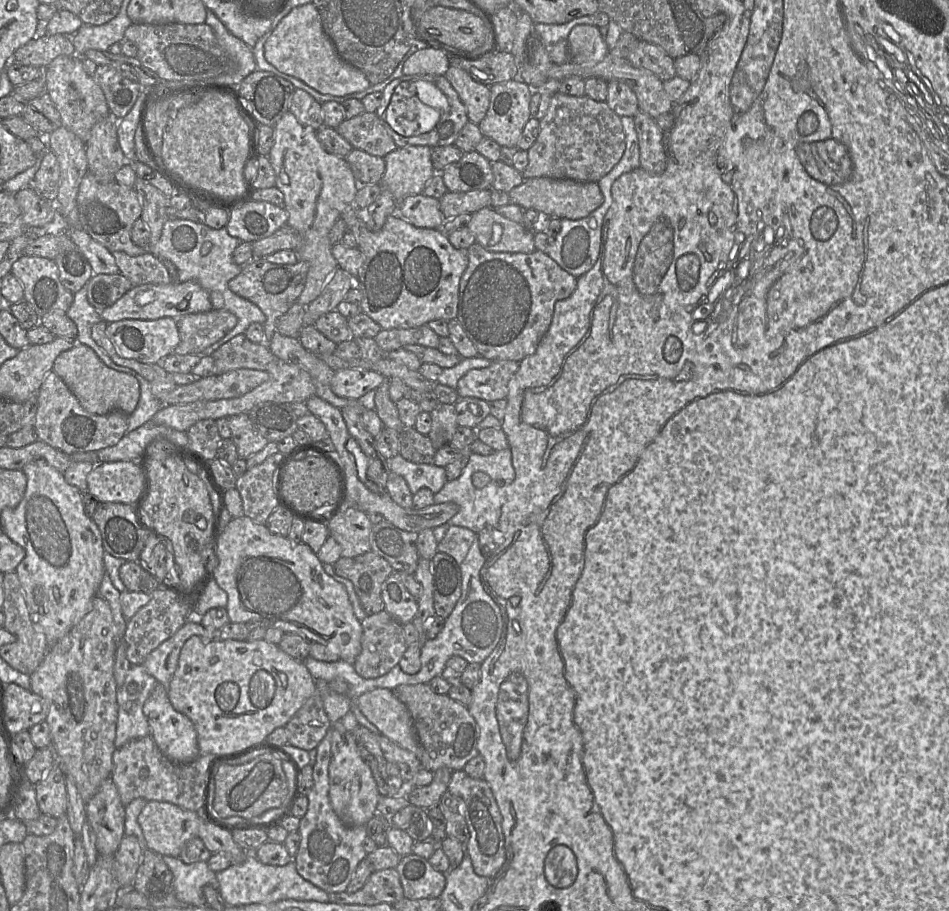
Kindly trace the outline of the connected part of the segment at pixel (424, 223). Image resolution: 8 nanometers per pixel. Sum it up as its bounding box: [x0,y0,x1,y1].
[398,193,446,229]

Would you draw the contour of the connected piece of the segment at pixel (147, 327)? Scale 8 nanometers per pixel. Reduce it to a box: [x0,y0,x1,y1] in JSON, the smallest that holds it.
[105,317,180,365]

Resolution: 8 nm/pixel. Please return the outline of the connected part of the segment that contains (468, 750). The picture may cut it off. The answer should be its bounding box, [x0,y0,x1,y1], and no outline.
[392,684,479,772]

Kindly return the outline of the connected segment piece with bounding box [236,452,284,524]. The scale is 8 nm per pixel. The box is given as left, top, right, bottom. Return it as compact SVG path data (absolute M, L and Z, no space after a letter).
M277 452L266 458L261 464L247 469L242 476L237 478L236 489L242 499L244 515L258 524L266 524L271 513L279 506L274 481L283 456L282 453Z

